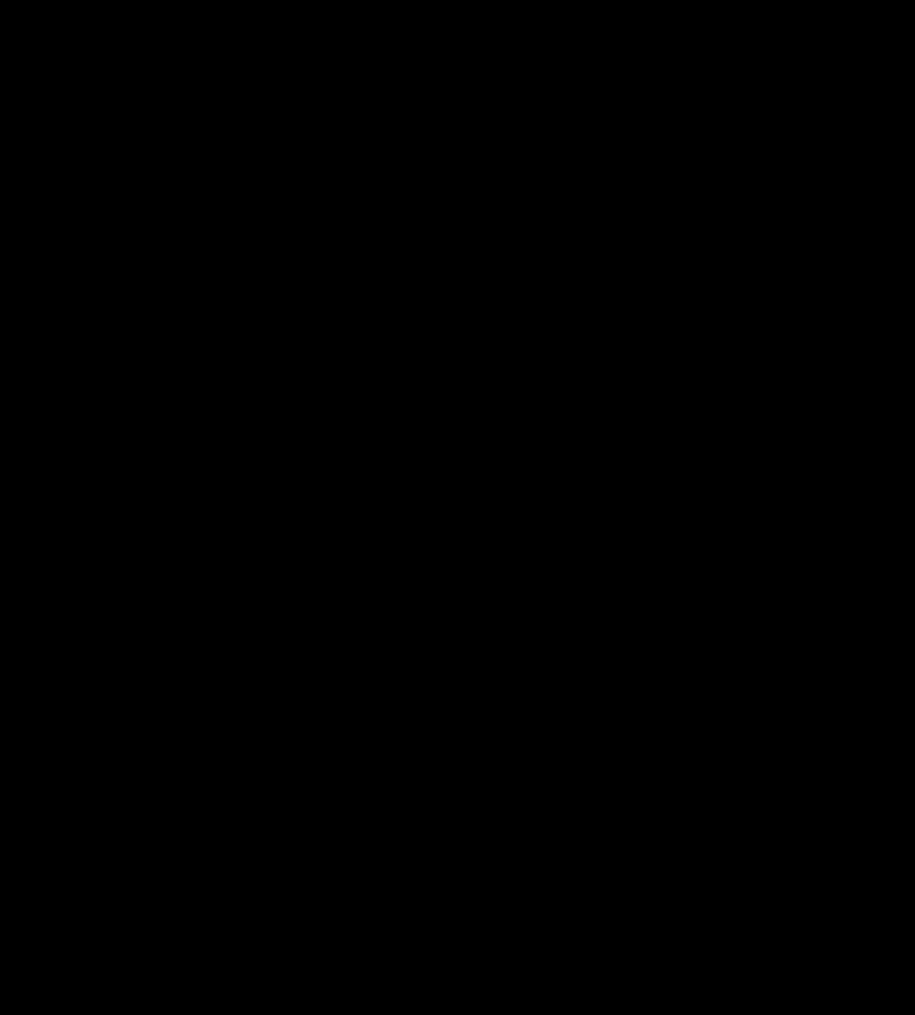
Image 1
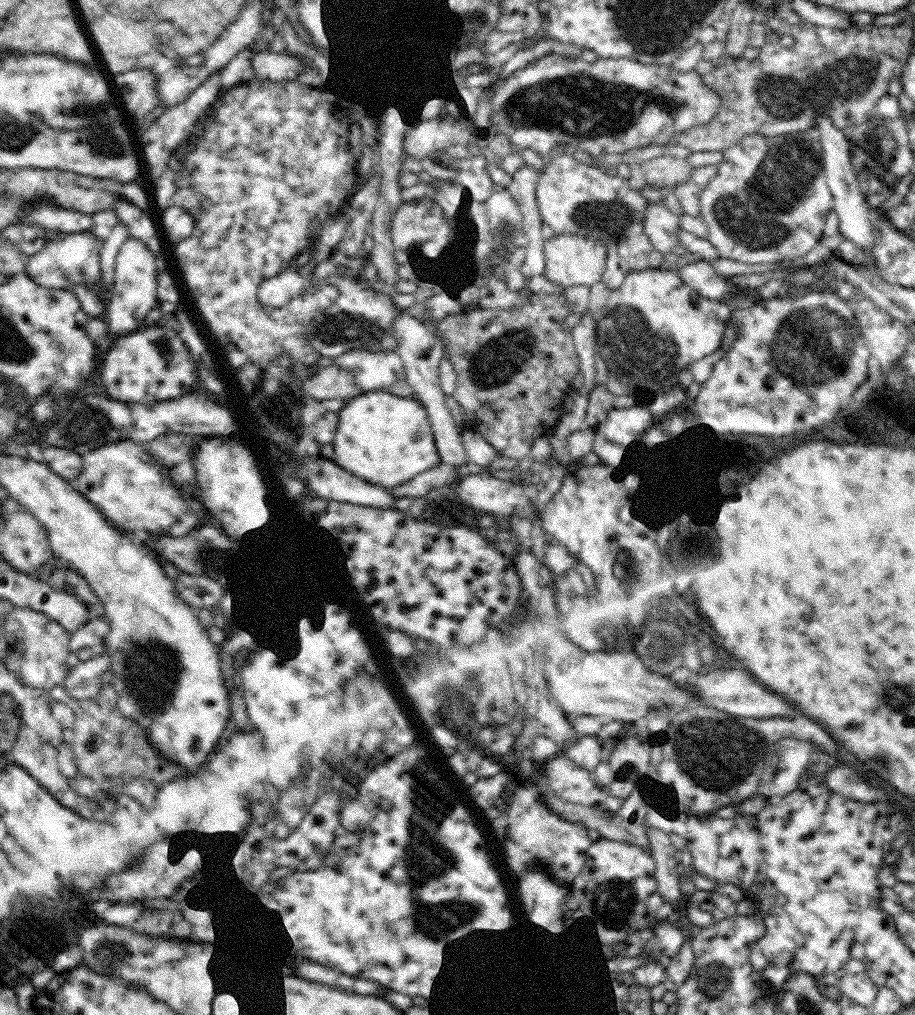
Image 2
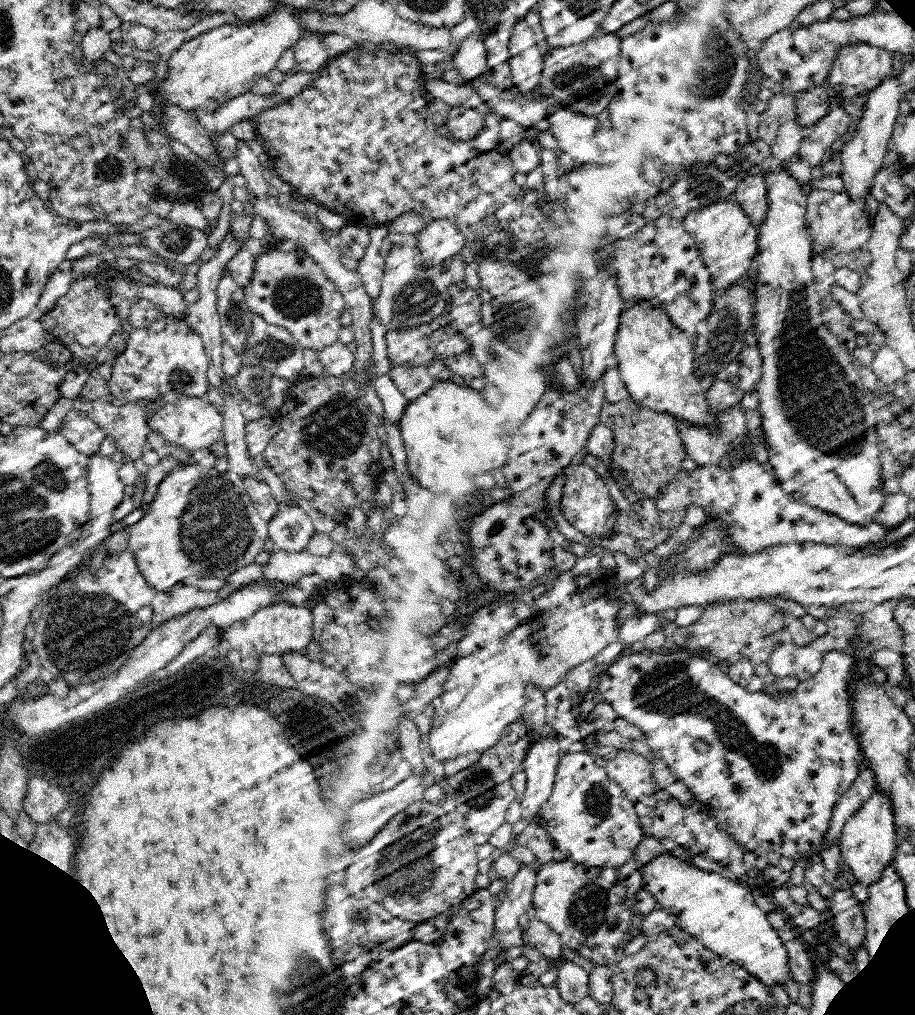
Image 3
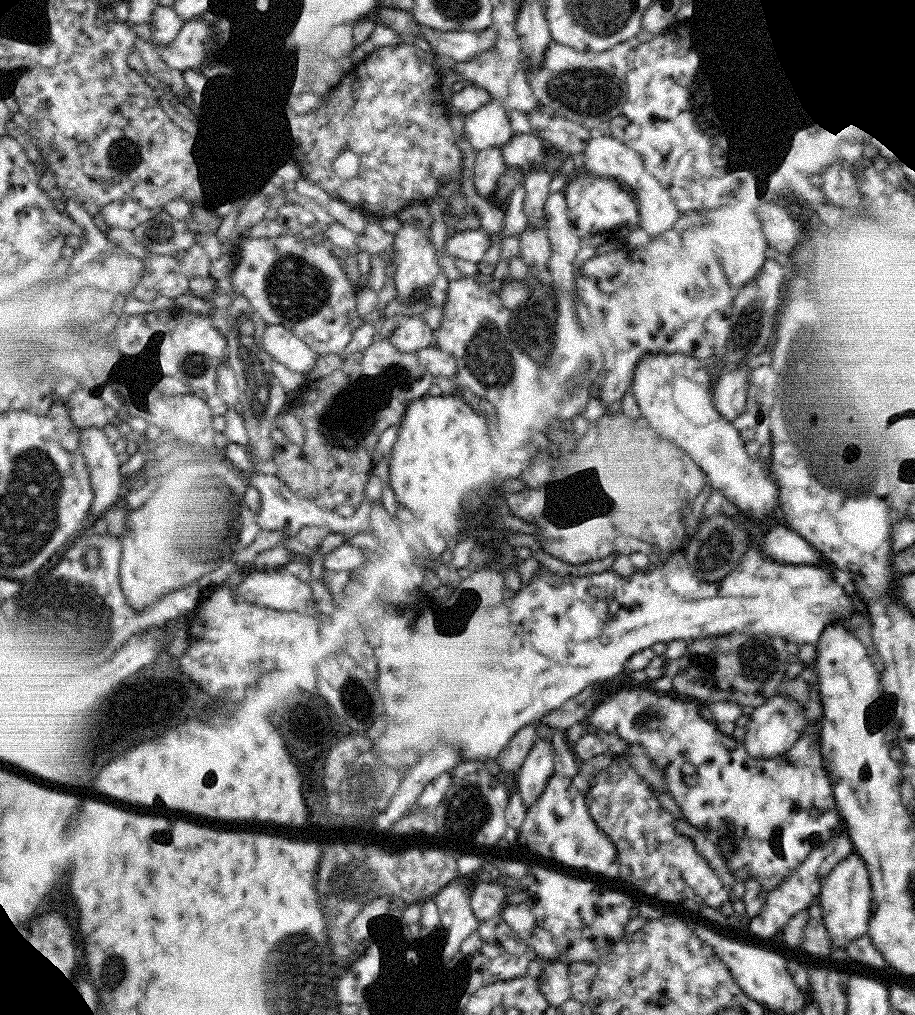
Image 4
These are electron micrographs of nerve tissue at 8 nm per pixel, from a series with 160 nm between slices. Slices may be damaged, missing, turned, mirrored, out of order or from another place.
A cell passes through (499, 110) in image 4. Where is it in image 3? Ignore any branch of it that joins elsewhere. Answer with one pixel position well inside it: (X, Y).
(464, 124)

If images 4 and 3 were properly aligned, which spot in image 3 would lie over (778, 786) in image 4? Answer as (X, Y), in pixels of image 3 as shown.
(790, 752)

